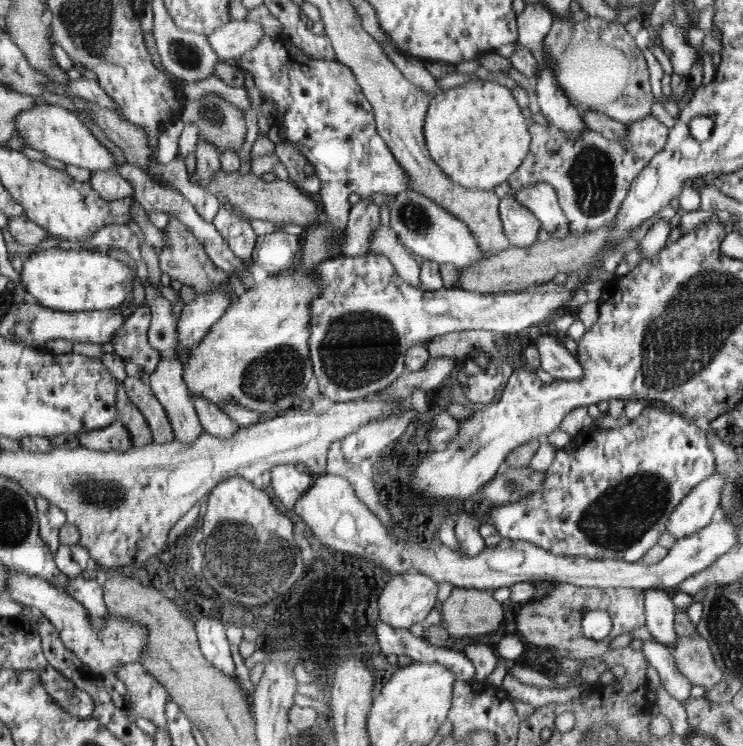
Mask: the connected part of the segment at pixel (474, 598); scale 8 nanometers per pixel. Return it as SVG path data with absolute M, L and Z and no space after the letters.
M453 588L451 594L439 605L442 622L454 638L480 640L500 630L504 610L500 602L490 596L490 590Z

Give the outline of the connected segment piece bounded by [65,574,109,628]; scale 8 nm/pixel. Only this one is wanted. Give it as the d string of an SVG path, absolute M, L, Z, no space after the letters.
M82 574L70 577L65 592L88 608L94 628L102 628L106 624L109 612L103 599L102 584L96 581L96 578L87 579Z

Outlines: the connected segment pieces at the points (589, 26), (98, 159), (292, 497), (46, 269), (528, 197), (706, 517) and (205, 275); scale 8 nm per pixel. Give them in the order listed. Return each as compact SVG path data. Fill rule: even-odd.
M580 16L578 21L572 22L556 17L542 44L544 58L552 63L558 85L564 89L572 105L580 112L588 109L602 111L625 125L644 119L651 112L655 98L651 88L648 63L641 49L636 47L634 37L624 29L624 25L592 16Z
M39 102L26 111L20 111L14 119L14 124L18 128L18 136L24 140L26 146L44 152L46 157L61 160L64 164L73 164L75 167L95 172L115 170L115 166L119 163L112 152L97 140L77 115L66 108Z
M282 465L272 468L270 472L272 494L289 509L304 496L304 492L314 484L314 474L299 472L296 465Z
M38 249L29 255L20 270L22 288L36 297L38 304L64 312L104 311L116 309L132 296L137 274L121 260L114 260L105 250Z
M547 183L526 187L514 195L526 206L553 239L564 239L570 235L569 221L559 206L554 188Z
M714 472L708 479L696 484L669 514L666 532L680 540L702 530L712 521L720 508L724 479L722 474Z
M175 217L169 218L169 224L164 229L169 243L164 247L159 256L159 267L162 274L168 274L171 280L178 280L186 286L191 286L197 294L206 294L222 284L228 282L228 273L210 261L202 244L190 233L190 229L184 227Z

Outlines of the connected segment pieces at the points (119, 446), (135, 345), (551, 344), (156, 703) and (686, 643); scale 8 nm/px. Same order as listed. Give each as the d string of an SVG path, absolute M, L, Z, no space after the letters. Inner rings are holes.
M120 421L110 424L108 427L82 431L77 434L77 438L82 447L100 452L127 452L130 447L134 446L130 432Z
M148 304L129 312L129 316L113 336L114 354L136 364L147 378L156 370L162 356L159 350L148 342L148 329L151 326L151 309Z
M543 333L536 338L541 368L554 379L578 379L582 377L582 364L564 345L560 344L553 334Z
M132 663L126 666L126 669L120 672L119 680L122 680L132 696L132 708L126 712L131 721L138 718L146 718L150 720L157 729L167 730L167 719L165 716L165 706L169 695L166 690L152 677L146 674L140 663Z
M700 633L678 636L673 653L678 671L688 678L694 687L704 686L706 695L724 679L722 670L716 665L708 641Z

